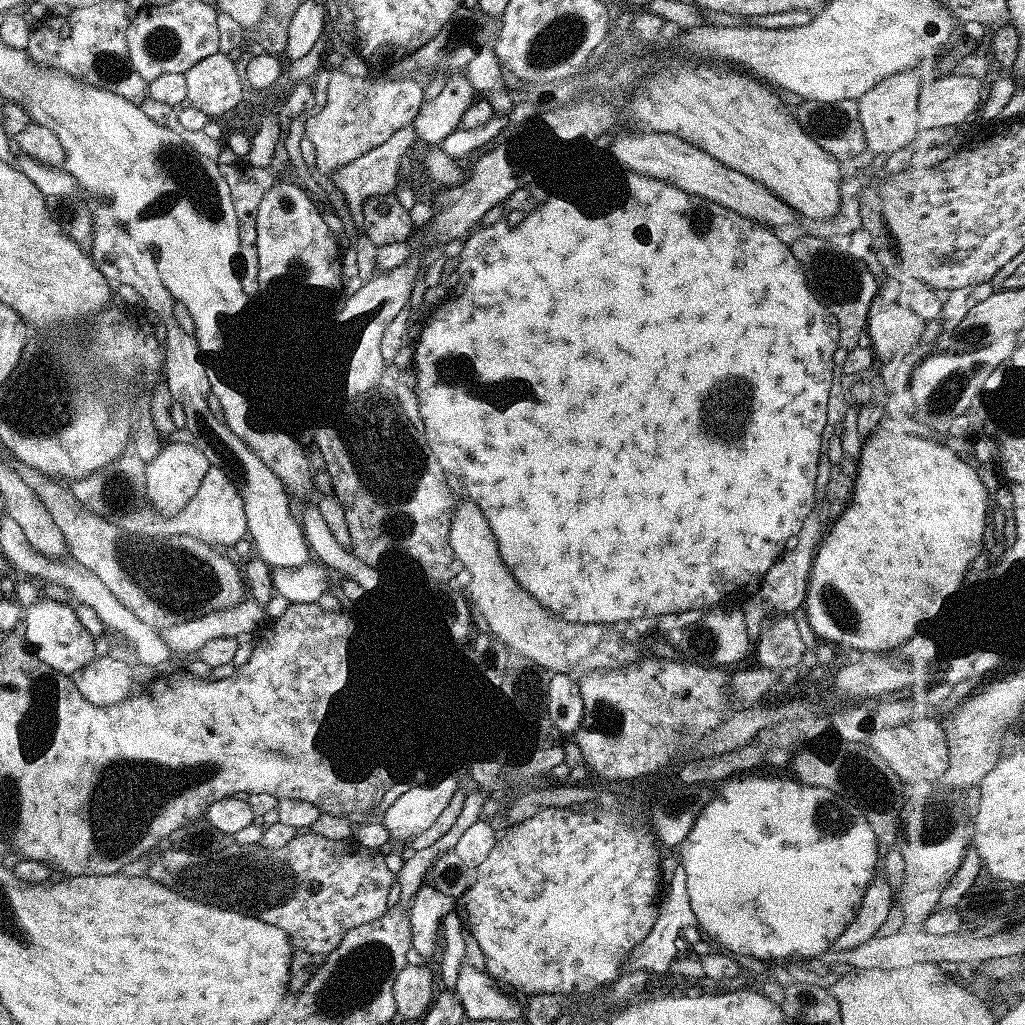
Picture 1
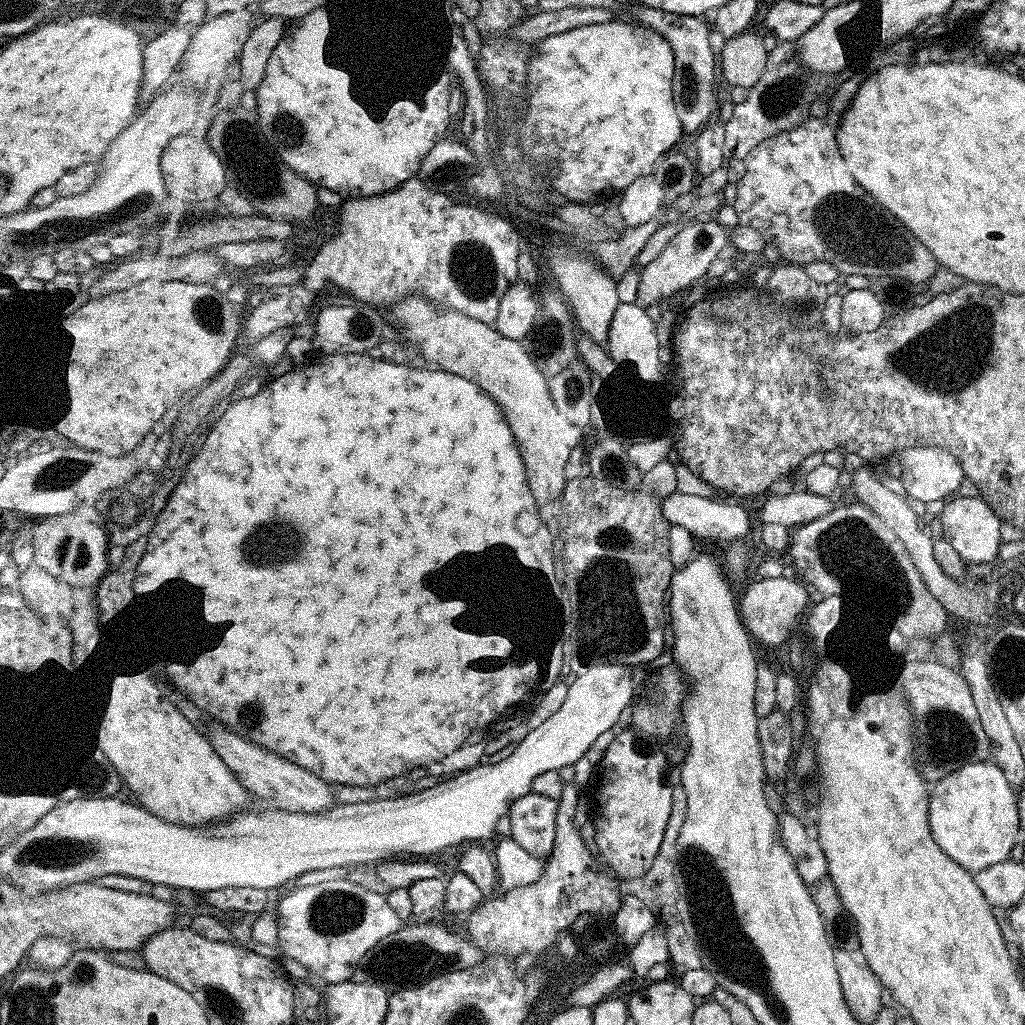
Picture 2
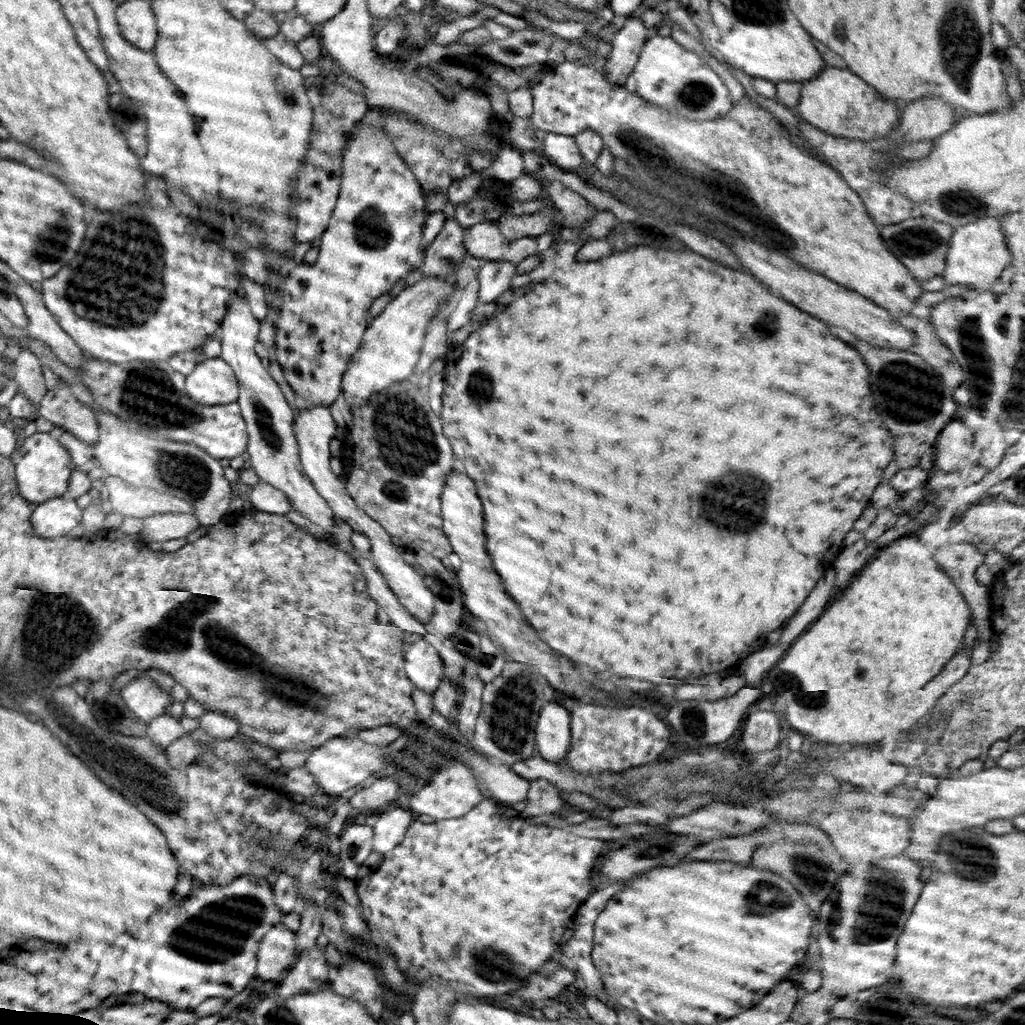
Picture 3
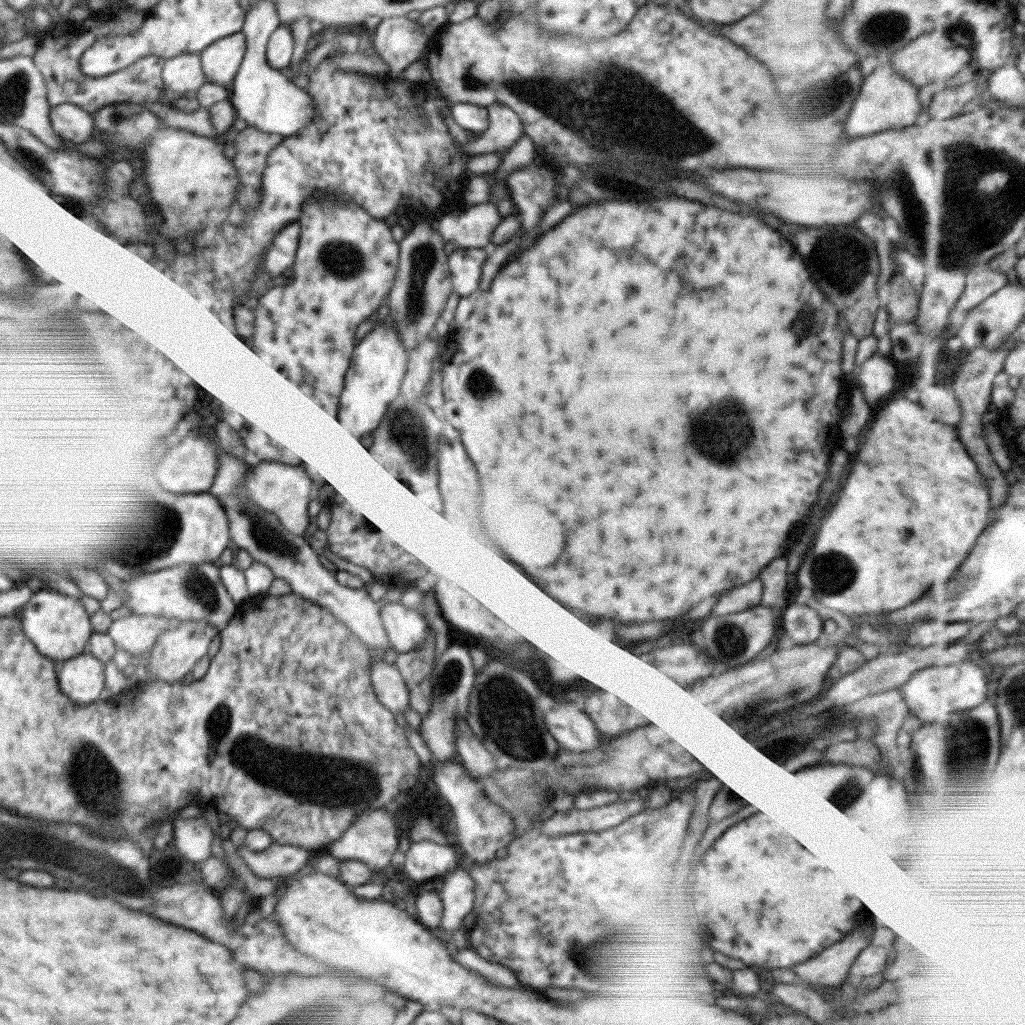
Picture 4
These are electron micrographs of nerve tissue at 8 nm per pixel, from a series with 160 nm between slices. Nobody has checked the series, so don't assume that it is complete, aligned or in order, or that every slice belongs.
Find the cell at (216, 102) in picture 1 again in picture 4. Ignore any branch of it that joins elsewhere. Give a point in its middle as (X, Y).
(222, 60)

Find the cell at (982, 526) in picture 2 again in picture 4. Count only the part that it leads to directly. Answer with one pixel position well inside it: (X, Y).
(60, 627)

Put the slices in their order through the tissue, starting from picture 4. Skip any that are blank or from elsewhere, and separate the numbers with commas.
4, 3, 1, 2

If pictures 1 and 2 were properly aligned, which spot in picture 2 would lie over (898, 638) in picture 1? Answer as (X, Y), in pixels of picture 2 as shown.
(174, 287)

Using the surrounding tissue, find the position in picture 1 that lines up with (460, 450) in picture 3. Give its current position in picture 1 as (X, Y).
(443, 451)

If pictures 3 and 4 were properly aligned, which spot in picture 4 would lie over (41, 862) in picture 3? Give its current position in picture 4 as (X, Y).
(116, 1015)

